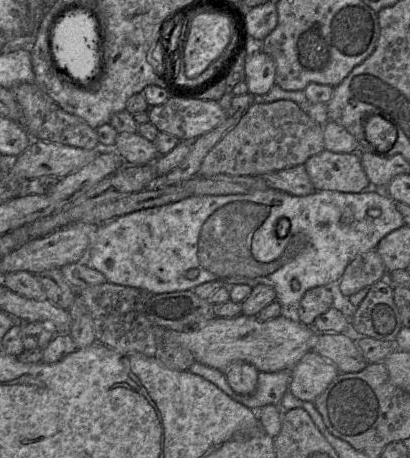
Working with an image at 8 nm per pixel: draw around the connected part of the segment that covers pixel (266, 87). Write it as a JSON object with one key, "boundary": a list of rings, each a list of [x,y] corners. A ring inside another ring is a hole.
{"boundary":[[[264,51],[246,54],[245,75],[248,93],[255,97],[265,95],[276,84],[273,58]]]}

